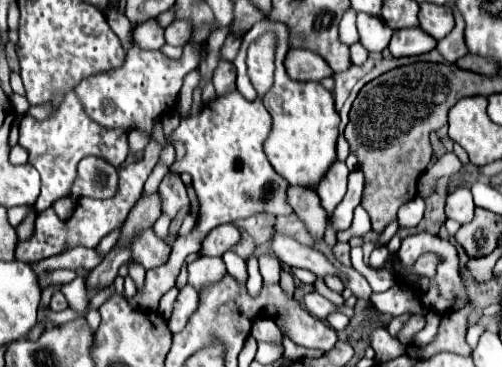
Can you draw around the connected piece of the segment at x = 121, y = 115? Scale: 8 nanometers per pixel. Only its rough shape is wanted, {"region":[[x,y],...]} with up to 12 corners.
{"region":[[135,43],[73,91],[101,127],[151,133],[199,65]]}

